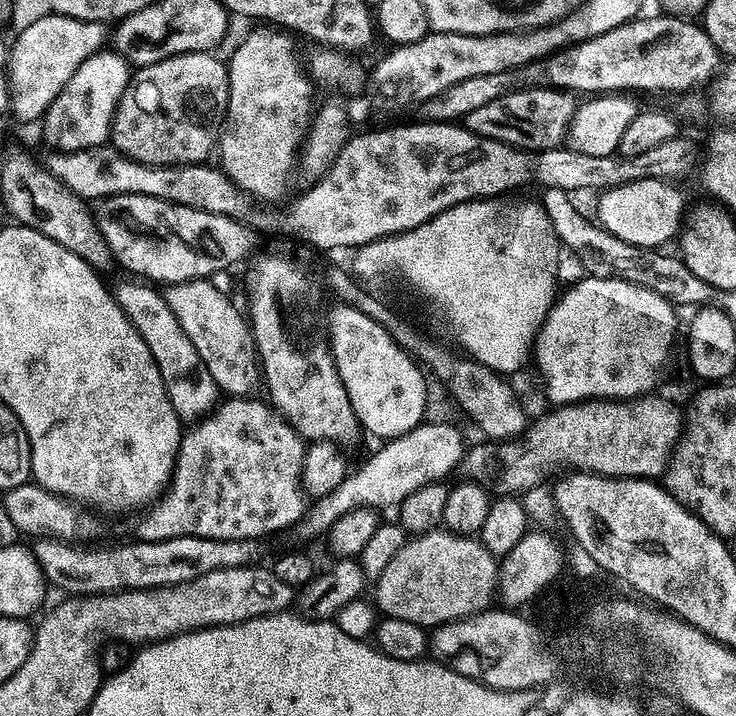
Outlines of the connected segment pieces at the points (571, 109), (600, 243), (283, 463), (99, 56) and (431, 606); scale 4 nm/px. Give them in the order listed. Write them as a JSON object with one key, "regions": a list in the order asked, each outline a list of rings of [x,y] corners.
{"regions":[[[[524,88],[521,92],[511,92],[486,106],[478,106],[462,117],[463,127],[476,136],[485,136],[503,144],[513,144],[525,150],[543,150],[561,147],[565,139],[568,123],[572,121],[578,107],[573,93],[558,88]]],[[[557,188],[543,189],[542,203],[544,212],[552,222],[552,228],[556,232],[557,241],[564,244],[580,259],[580,264],[585,273],[593,276],[605,275],[604,264],[609,268],[615,279],[625,280],[636,286],[642,286],[646,290],[654,290],[654,294],[662,294],[673,306],[680,304],[692,304],[691,306],[708,306],[713,303],[714,290],[706,282],[698,278],[687,268],[679,255],[667,256],[660,248],[643,248],[634,246],[630,242],[622,242],[614,234],[610,234],[599,223],[587,220],[578,209],[572,205],[573,197],[569,193]]],[[[228,398],[219,405],[224,414],[220,420],[224,422],[222,455],[228,459],[222,470],[226,472],[226,466],[230,466],[228,472],[238,474],[234,480],[226,478],[226,492],[234,494],[234,510],[228,514],[228,524],[232,524],[228,526],[228,540],[255,541],[263,532],[272,532],[286,524],[295,525],[305,515],[305,497],[298,487],[298,479],[306,444],[263,399],[244,399],[248,398]]],[[[114,50],[94,53],[66,82],[42,117],[44,140],[57,153],[78,152],[99,148],[109,139],[112,130],[112,113],[115,112],[130,79],[130,65]]],[[[437,530],[434,532],[428,532],[425,536],[417,536],[409,539],[406,543],[401,546],[396,554],[386,564],[386,568],[382,570],[379,577],[374,580],[374,586],[376,586],[376,600],[374,604],[377,609],[385,617],[392,617],[394,619],[401,619],[405,622],[412,622],[423,626],[425,629],[431,630],[439,624],[443,624],[449,620],[456,620],[459,618],[467,617],[473,613],[478,613],[481,610],[489,607],[488,598],[490,592],[494,590],[496,579],[498,576],[498,564],[497,561],[490,555],[483,544],[480,543],[479,539],[469,538],[467,536],[457,536],[454,532],[447,530]]]]}

